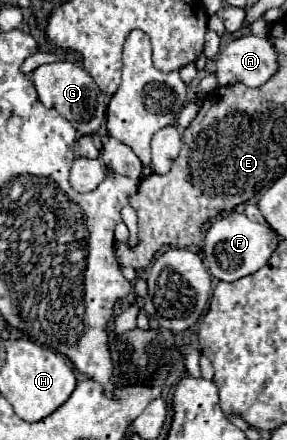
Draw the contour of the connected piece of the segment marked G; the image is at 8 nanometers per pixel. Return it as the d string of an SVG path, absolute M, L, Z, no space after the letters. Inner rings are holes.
M70 61L40 65L32 73L32 83L38 91L38 99L44 107L54 107L62 117L66 117L80 135L94 135L100 123L106 119L106 107L110 97L98 89L90 73Z

